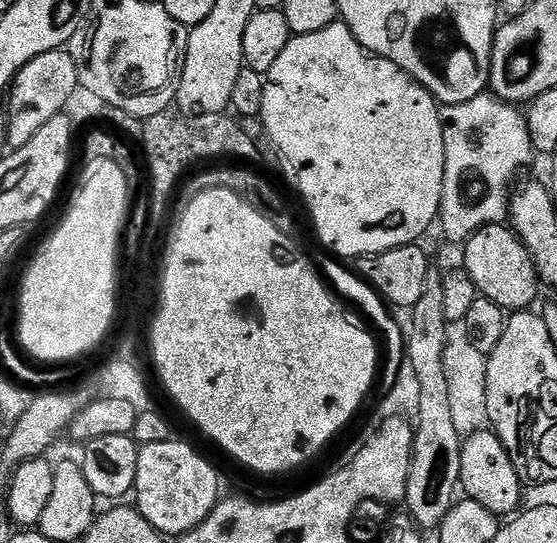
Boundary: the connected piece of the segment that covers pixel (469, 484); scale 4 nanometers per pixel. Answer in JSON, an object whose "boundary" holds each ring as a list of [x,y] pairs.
{"boundary":[[[489,428],[476,431],[462,443],[460,455],[460,489],[469,500],[488,507],[488,511],[499,515],[514,515],[522,505],[524,483],[500,439]]]}

